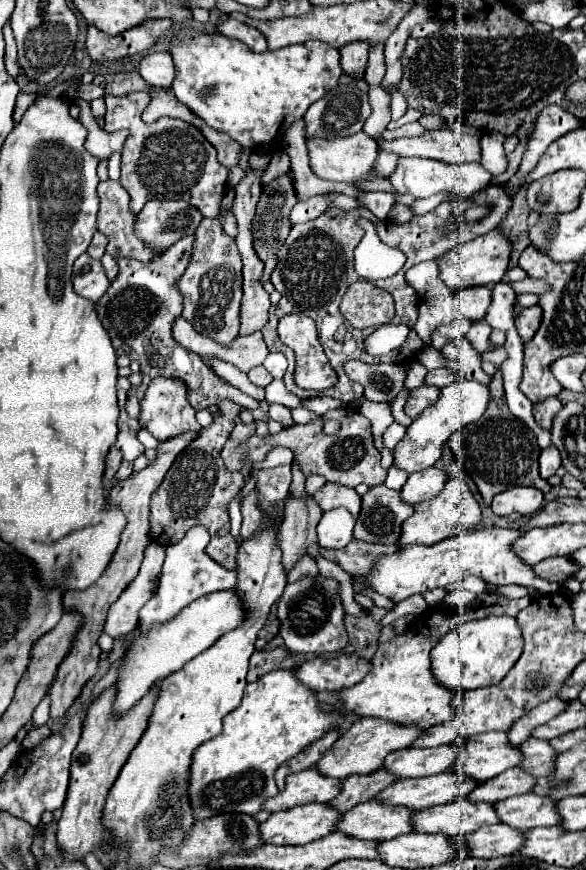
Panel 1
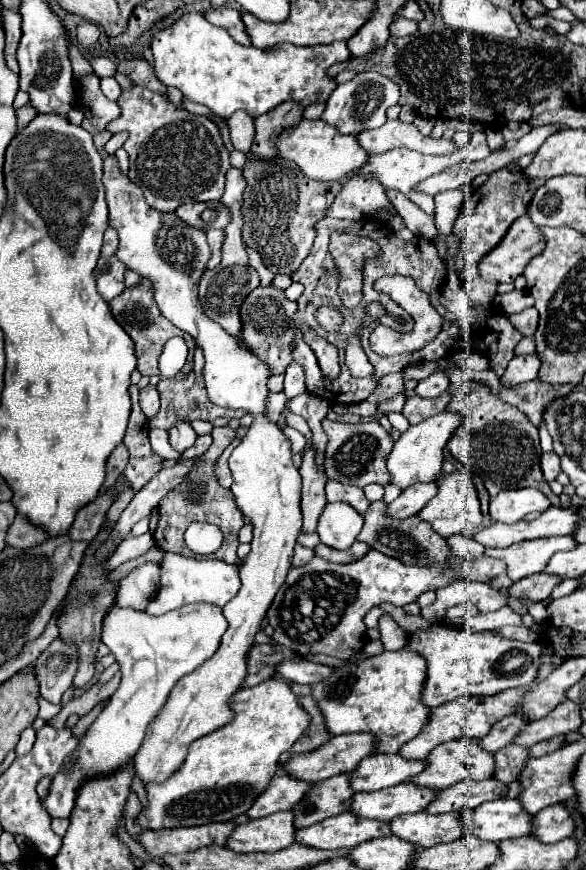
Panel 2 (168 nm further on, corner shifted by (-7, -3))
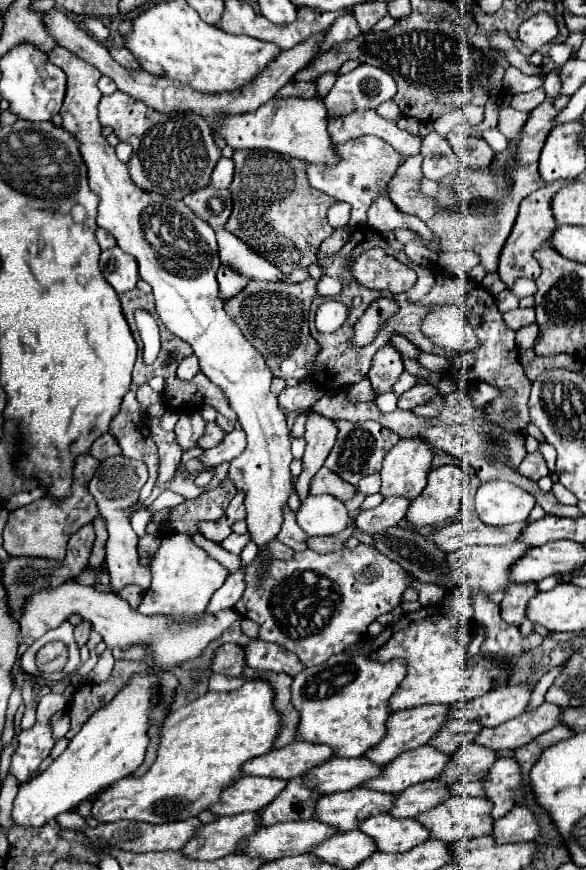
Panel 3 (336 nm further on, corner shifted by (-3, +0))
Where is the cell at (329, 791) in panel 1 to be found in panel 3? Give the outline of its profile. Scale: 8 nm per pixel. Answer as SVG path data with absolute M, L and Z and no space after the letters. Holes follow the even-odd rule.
M245 776L221 794L221 800L209 810L219 816L233 816L243 812L259 812L269 806L285 788L287 780Z

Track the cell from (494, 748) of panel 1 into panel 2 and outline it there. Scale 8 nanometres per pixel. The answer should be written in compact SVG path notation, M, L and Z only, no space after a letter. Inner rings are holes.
M457 739L457 741L441 743L425 759L425 769L421 773L417 773L415 777L411 777L409 781L419 785L419 787L431 787L431 789L441 791L445 787L451 787L457 781L485 781L485 779L491 779L493 769L495 769L493 755L483 751L477 743L479 743L477 739Z

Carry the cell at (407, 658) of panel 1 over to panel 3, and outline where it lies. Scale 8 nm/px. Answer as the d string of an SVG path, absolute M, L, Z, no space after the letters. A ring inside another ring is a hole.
M337 654L319 666L305 668L291 684L293 706L301 712L297 740L329 744L335 750L335 756L363 756L385 738L387 720L393 714L389 698L405 674L405 660L389 660L381 664L363 654Z

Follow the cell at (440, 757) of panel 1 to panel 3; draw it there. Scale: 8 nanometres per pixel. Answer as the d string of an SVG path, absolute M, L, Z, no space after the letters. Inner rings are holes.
M361 756L357 760L331 758L329 762L309 770L305 778L311 788L317 788L321 794L331 794L331 792L359 788L367 780L381 776L381 770L383 770L383 766L373 764L365 756Z

